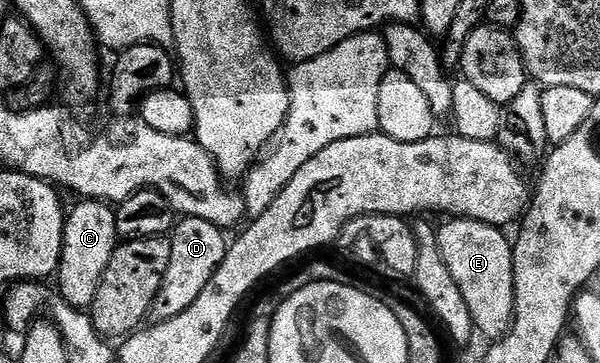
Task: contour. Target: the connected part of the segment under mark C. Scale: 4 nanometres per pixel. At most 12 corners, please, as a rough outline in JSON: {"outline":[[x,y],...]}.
{"outline":[[80,199],[64,218],[58,296],[88,311],[118,244],[116,210]]}

